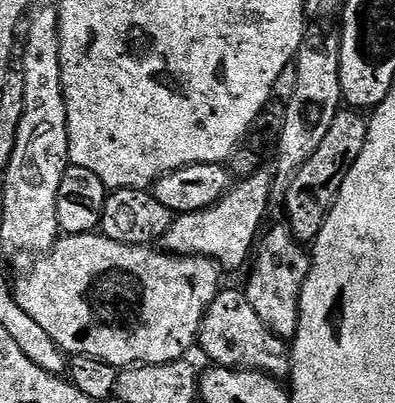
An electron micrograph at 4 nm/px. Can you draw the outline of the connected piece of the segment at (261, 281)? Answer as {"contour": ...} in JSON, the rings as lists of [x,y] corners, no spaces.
{"contour":[[[280,224],[273,230],[265,229],[261,233],[247,271],[248,286],[245,285],[243,291],[254,312],[258,312],[262,324],[266,324],[266,328],[270,328],[270,332],[274,332],[279,338],[291,340],[298,332],[302,284],[306,284],[306,276],[311,267],[309,251],[292,235],[287,225]]]}

